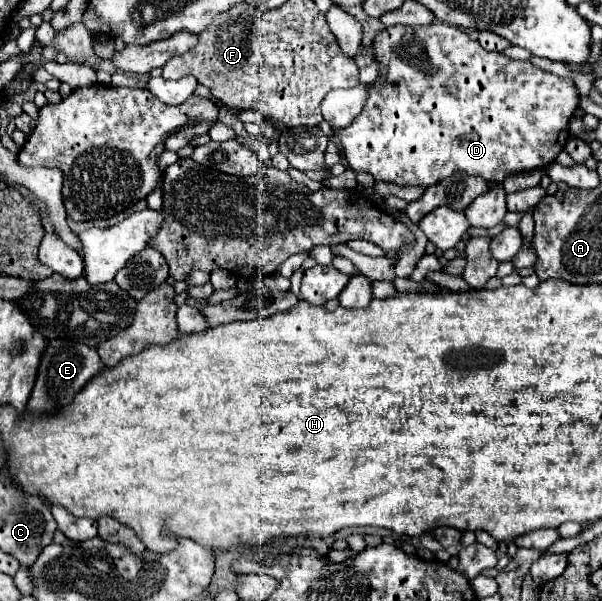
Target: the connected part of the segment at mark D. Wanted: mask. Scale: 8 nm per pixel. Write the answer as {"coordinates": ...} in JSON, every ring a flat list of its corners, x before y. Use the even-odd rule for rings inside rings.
{"coordinates":[[429,24,429,26,417,26,417,28,413,28,413,26,383,28,381,32,375,34,373,48,375,48,375,60,379,62,381,70,385,72,385,78,379,76,371,84,373,90,369,92,369,98,367,98,361,114,345,130,339,130,339,134,337,134,343,154,355,172,359,172,359,170,369,172,375,180,393,182,399,186,431,186,431,184,451,176,453,172,467,172,471,176,481,176,487,182,491,182,491,180,503,182,503,178,511,172,547,168,555,160,555,156,565,148,567,138,569,138,569,118,573,116,573,112,579,106,577,86,573,84,571,78,561,78,551,72,539,70,531,62,511,60,503,52,487,52,485,48,481,48,481,44,477,40,471,40,467,32,463,32,457,26,449,26,449,24]]}

